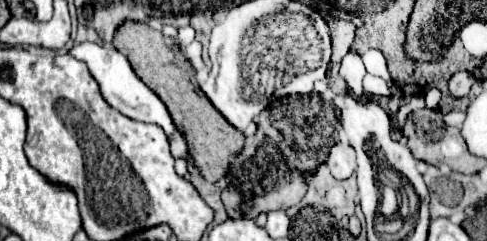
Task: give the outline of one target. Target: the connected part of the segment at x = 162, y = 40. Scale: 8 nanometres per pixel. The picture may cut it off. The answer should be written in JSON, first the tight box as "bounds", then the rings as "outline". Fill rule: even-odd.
{"bounds":[114,21,244,181],"outline":[[[124,21],[114,33],[114,47],[126,55],[126,59],[134,67],[134,73],[146,83],[146,87],[150,87],[162,99],[162,103],[170,111],[172,121],[186,139],[194,167],[206,181],[218,181],[226,173],[228,157],[242,149],[244,137],[240,131],[234,131],[234,127],[230,127],[230,123],[226,123],[226,119],[222,119],[218,111],[214,111],[212,103],[196,83],[194,69],[184,59],[174,39],[164,37],[160,31],[152,29],[146,23]]]}

